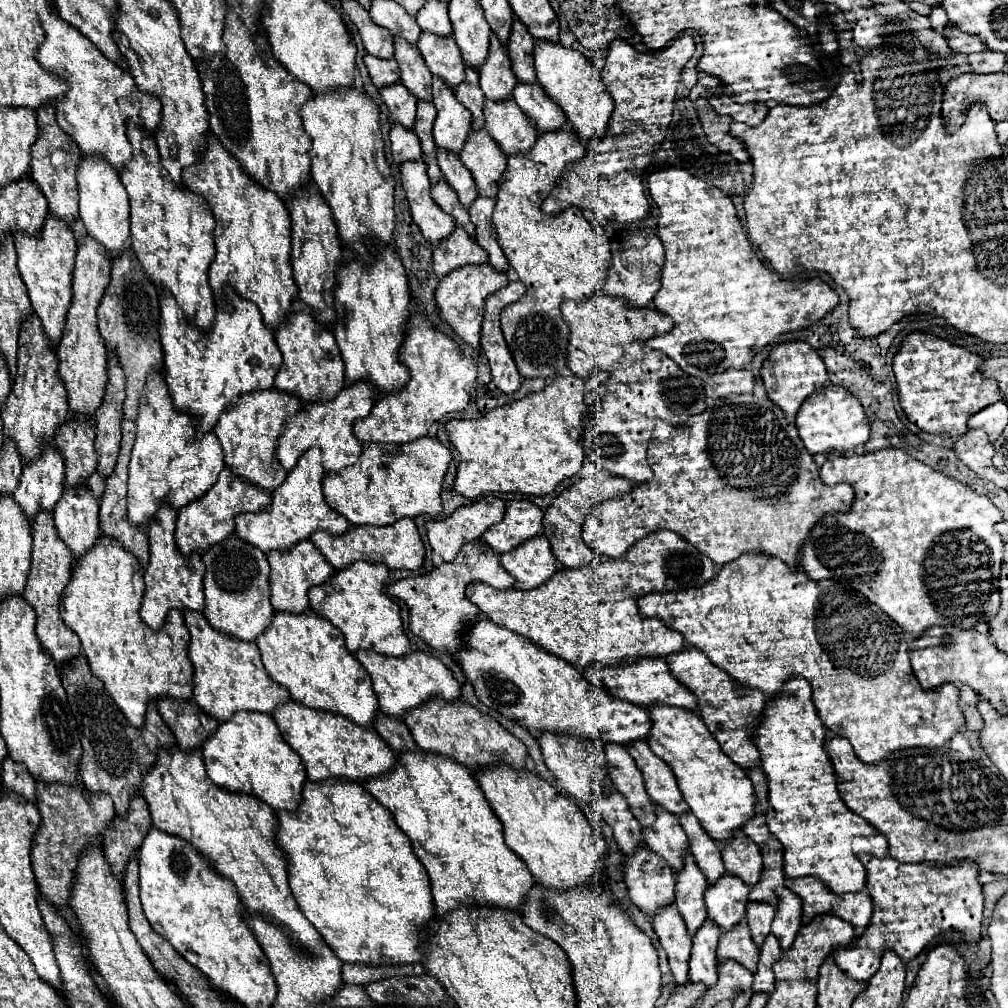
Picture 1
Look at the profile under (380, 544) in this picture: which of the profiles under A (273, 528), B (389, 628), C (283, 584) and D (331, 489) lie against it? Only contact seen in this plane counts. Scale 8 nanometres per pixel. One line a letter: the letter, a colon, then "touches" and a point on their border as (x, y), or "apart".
A: touches (329, 533)
B: touches (367, 563)
C: touches (323, 555)
D: touches (382, 526)

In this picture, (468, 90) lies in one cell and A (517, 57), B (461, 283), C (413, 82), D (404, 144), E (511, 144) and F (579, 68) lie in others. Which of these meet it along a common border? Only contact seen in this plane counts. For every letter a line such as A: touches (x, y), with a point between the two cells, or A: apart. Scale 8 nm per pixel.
A: apart
B: apart
C: apart
D: apart
E: touches (483, 114)
F: apart

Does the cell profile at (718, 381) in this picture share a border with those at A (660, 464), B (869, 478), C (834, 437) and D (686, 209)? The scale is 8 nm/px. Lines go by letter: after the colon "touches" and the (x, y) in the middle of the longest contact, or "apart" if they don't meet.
A: touches (730, 395)
B: apart
C: apart
D: touches (727, 370)

